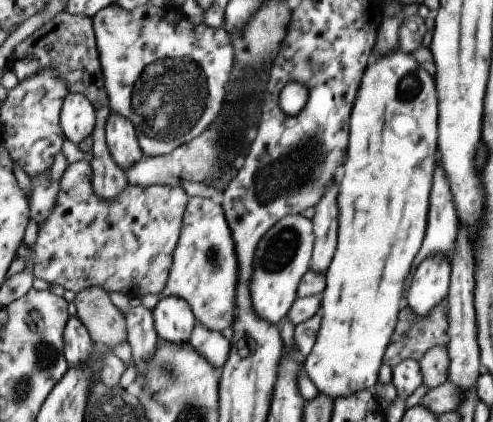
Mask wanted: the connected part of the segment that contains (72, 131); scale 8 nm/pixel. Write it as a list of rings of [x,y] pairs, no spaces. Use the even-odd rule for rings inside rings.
[[[69,92],[60,107],[58,124],[65,139],[78,144],[92,132],[94,109],[81,94]]]

